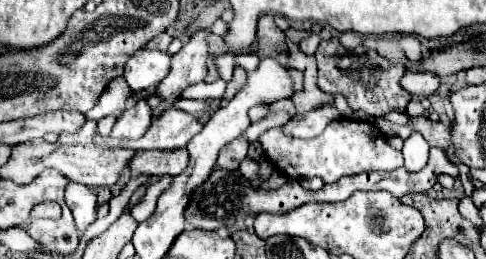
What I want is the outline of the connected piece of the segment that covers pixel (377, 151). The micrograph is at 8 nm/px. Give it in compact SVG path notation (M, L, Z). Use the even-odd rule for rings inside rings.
M336 119L332 121L322 135L312 139L296 139L286 137L280 129L270 129L258 137L264 145L264 151L270 161L276 163L280 173L286 173L290 179L300 177L320 177L324 183L334 183L340 177L366 173L374 169L394 171L398 169L404 159L402 153L390 147L388 139L376 131L376 125L368 121L354 121L354 119Z

